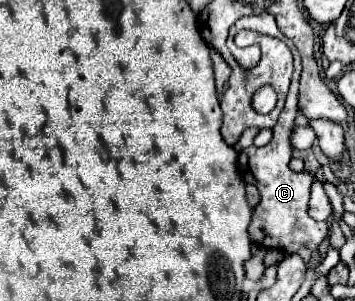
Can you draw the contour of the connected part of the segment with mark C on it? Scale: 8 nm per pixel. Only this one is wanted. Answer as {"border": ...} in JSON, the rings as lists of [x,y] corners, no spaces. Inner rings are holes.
{"border":[[[296,47],[290,49],[294,53],[294,75],[290,83],[290,91],[286,97],[286,105],[280,113],[278,123],[274,125],[274,137],[268,145],[264,147],[248,147],[242,151],[240,159],[248,159],[248,169],[256,179],[256,185],[260,189],[260,203],[254,209],[250,233],[252,241],[260,243],[270,249],[286,251],[286,253],[300,253],[306,261],[318,251],[320,243],[328,237],[328,223],[326,221],[314,221],[308,215],[308,197],[310,197],[310,185],[312,185],[312,175],[308,171],[294,173],[288,163],[292,159],[292,145],[290,145],[290,133],[294,129],[294,119],[298,115],[298,81],[300,81],[300,55]],[[266,237],[272,237],[276,241],[268,241]]]}

